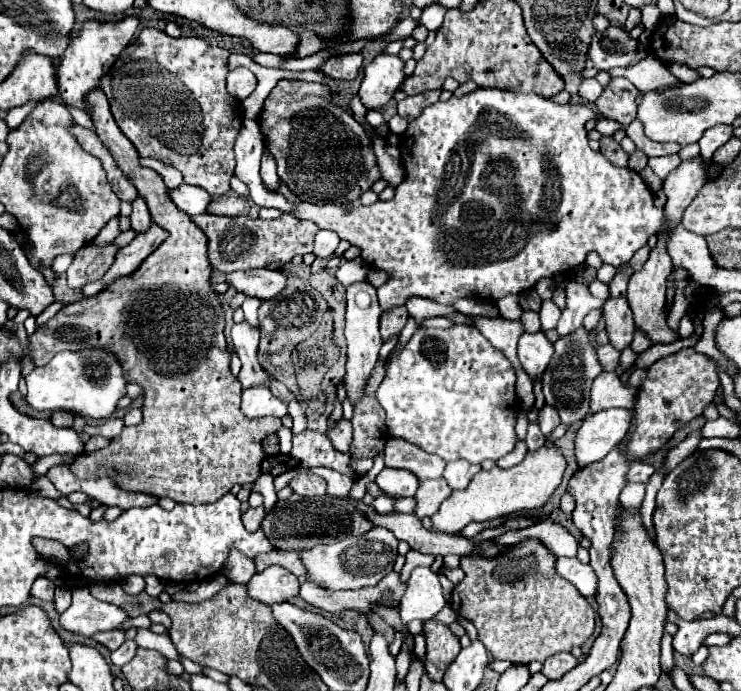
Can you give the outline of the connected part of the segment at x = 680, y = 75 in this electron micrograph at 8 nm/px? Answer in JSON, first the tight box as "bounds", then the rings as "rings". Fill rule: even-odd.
{"bounds":[669,64,699,83],"rings":[[[673,64],[669,67],[669,71],[683,83],[690,83],[699,78],[699,74],[695,69],[681,64]]]}

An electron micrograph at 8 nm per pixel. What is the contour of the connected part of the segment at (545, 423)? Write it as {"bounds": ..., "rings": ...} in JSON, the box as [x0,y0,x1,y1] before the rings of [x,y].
{"bounds":[539,406,561,438],"rings":[[[545,406],[543,410],[539,410],[539,426],[545,438],[551,436],[551,432],[561,424],[561,420],[557,418],[557,410],[553,410],[553,406]]]}

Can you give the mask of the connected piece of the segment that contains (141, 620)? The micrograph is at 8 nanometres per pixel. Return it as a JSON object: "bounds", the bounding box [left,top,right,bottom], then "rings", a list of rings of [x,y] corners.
{"bounds":[120,615,151,631],"rings":[[[140,615],[138,617],[125,620],[125,622],[123,622],[123,624],[121,625],[120,629],[126,631],[132,627],[150,628],[150,626],[151,626],[151,621],[149,617],[147,615]]]}

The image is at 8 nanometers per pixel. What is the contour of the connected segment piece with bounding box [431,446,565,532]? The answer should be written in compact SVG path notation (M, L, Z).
M543 446L535 452L529 452L521 464L509 470L503 470L499 466L493 466L487 472L481 470L471 480L467 490L455 490L441 504L441 510L431 518L433 528L439 532L457 532L473 520L485 522L485 520L493 520L493 518L521 512L521 510L537 510L549 500L549 496L561 484L563 470L565 470L565 458L555 446Z

